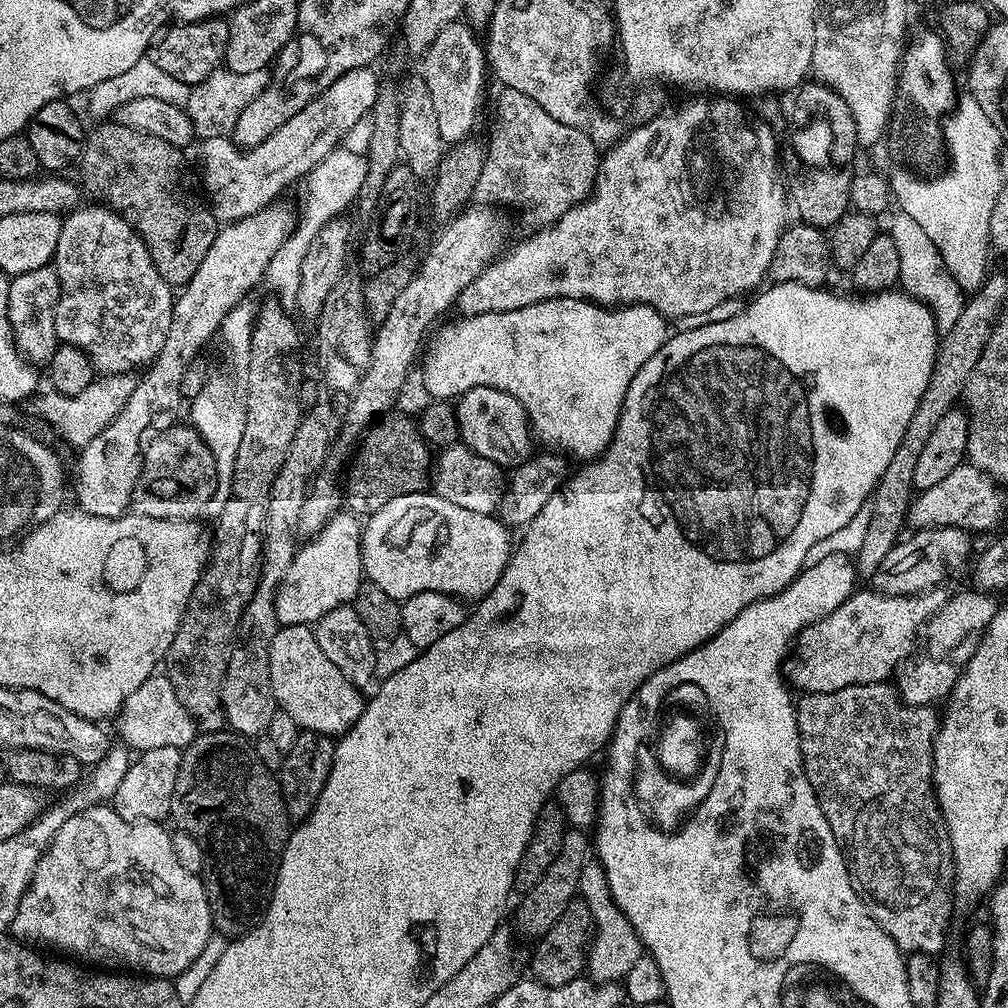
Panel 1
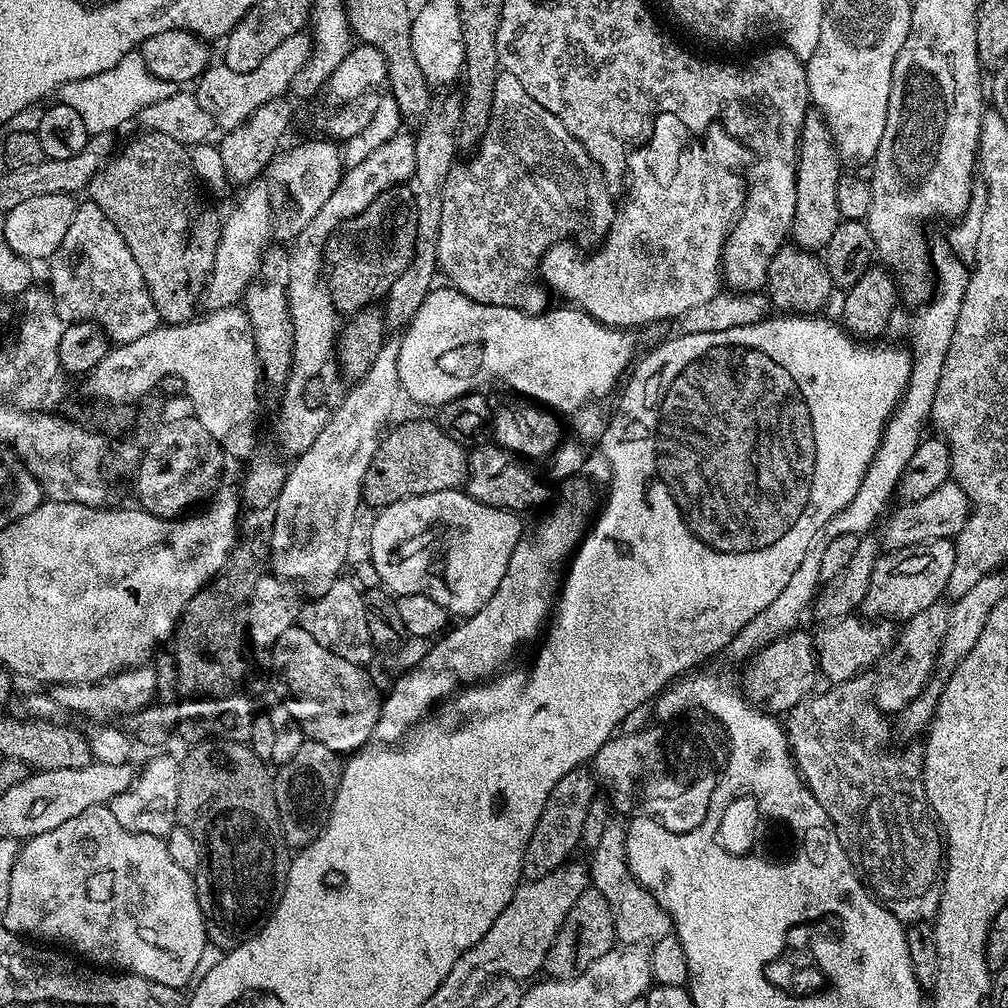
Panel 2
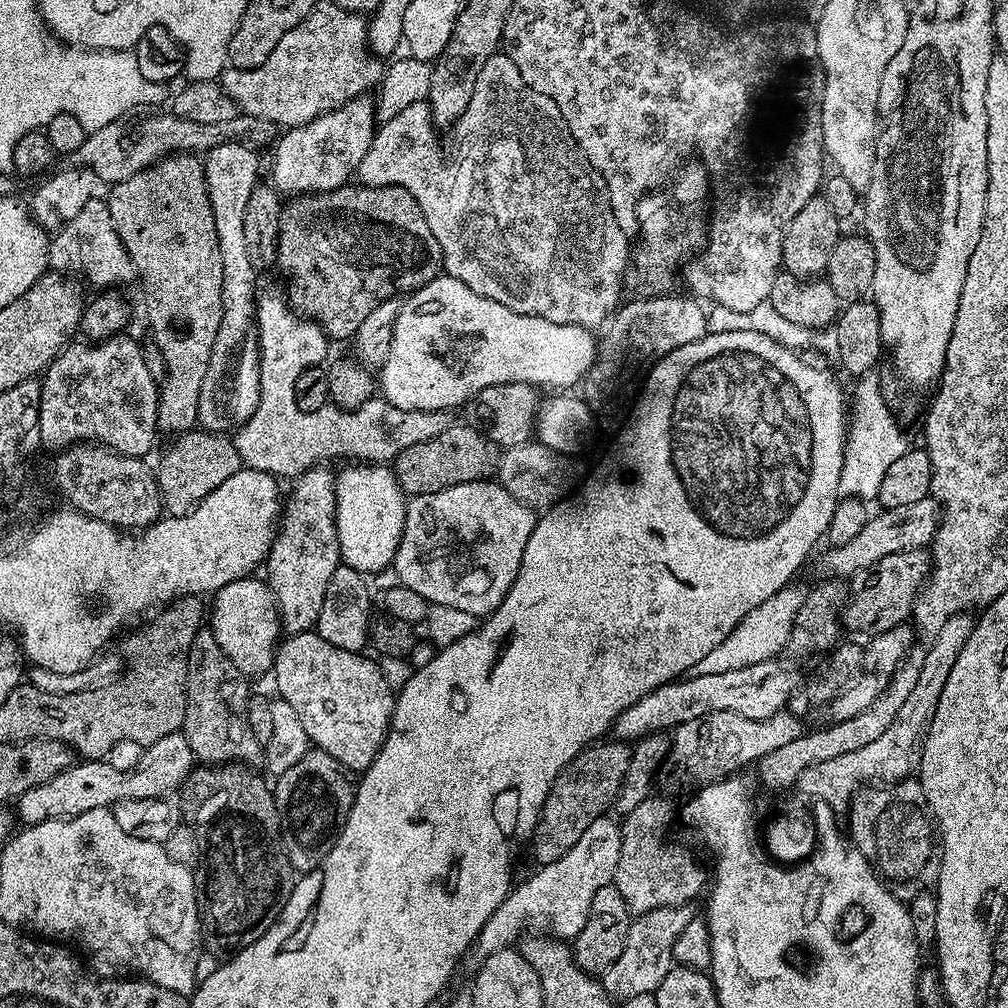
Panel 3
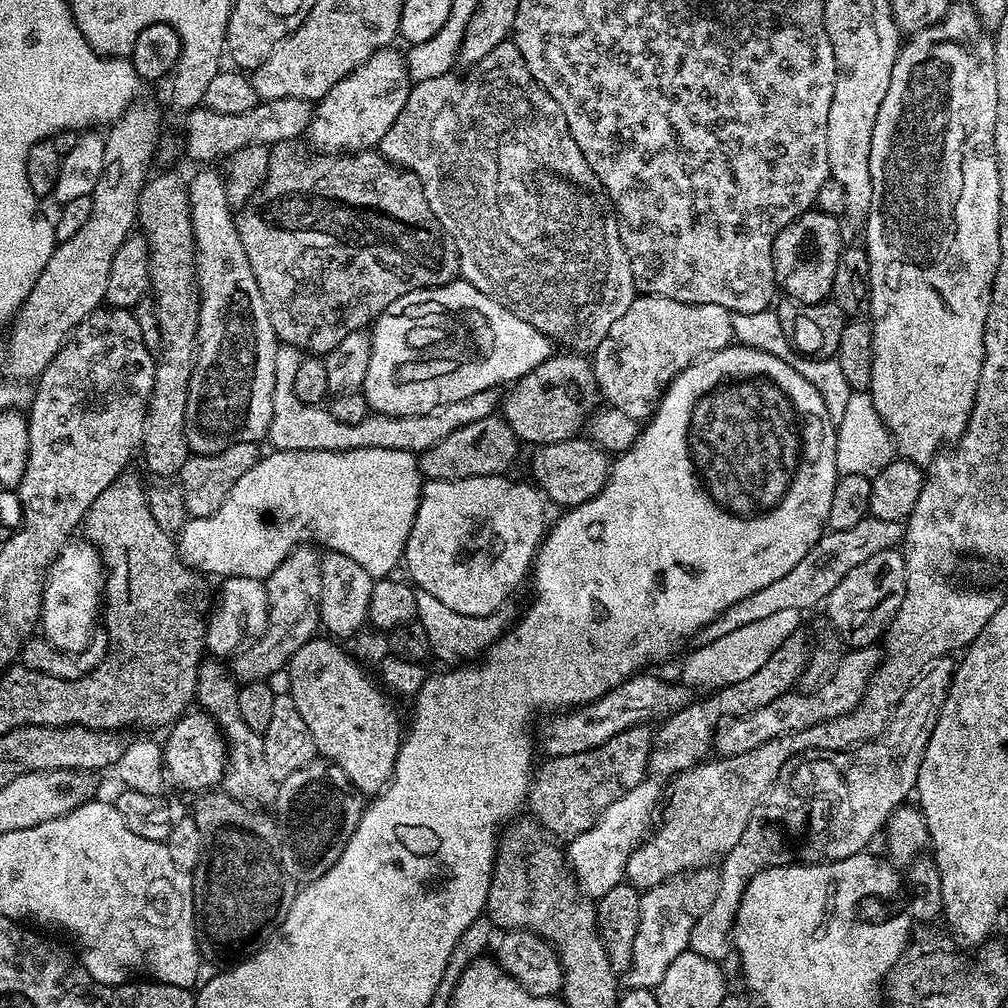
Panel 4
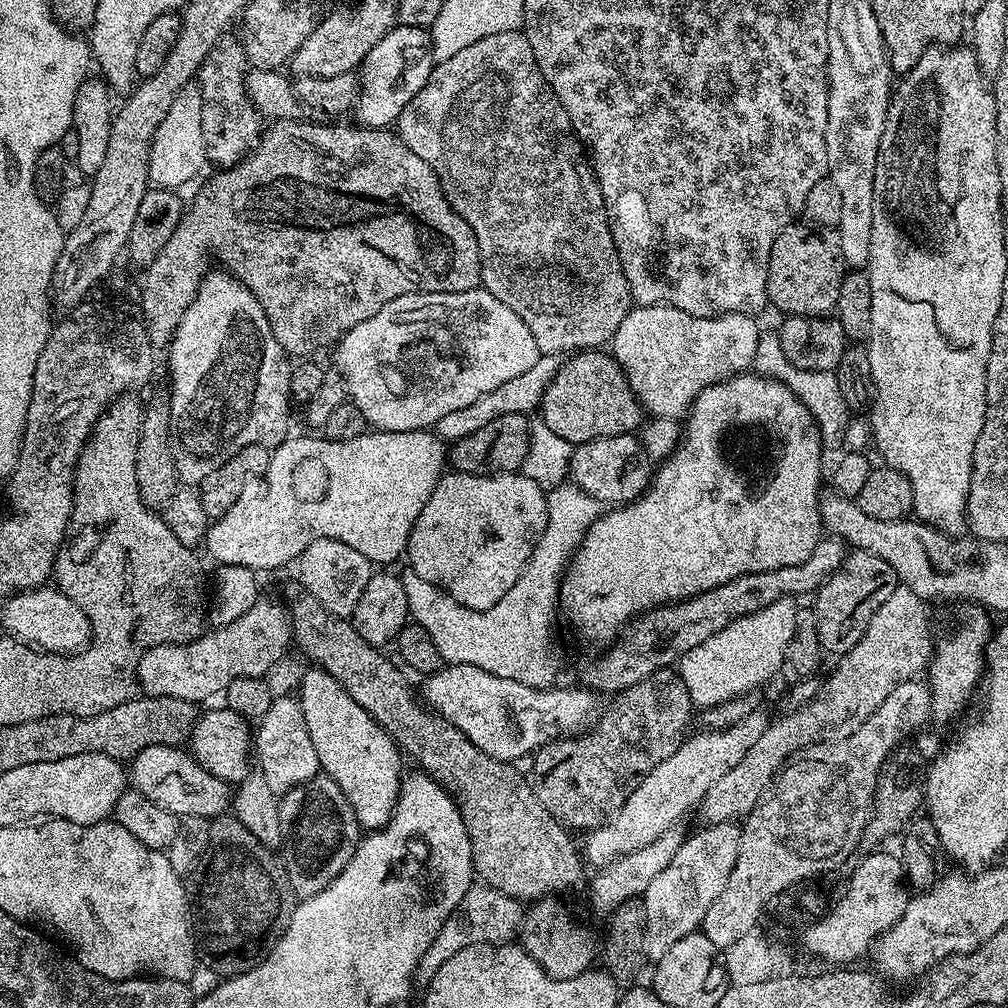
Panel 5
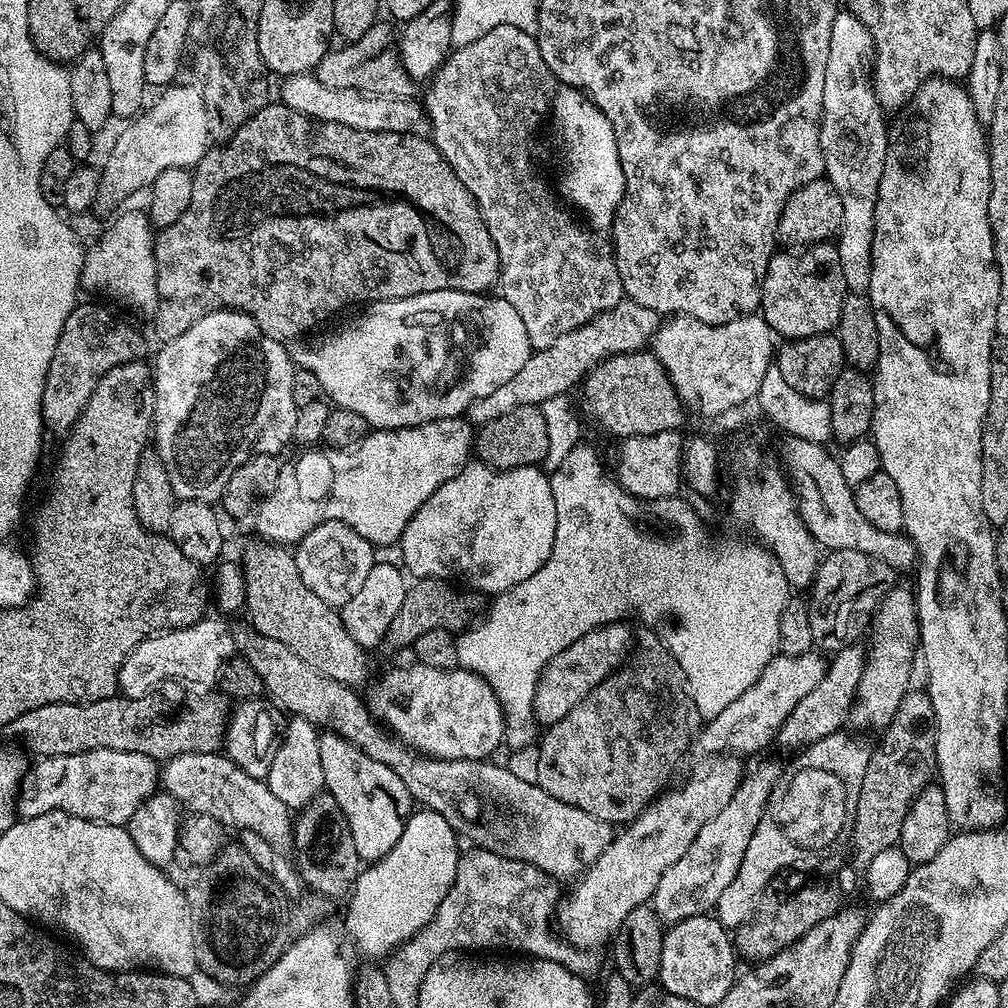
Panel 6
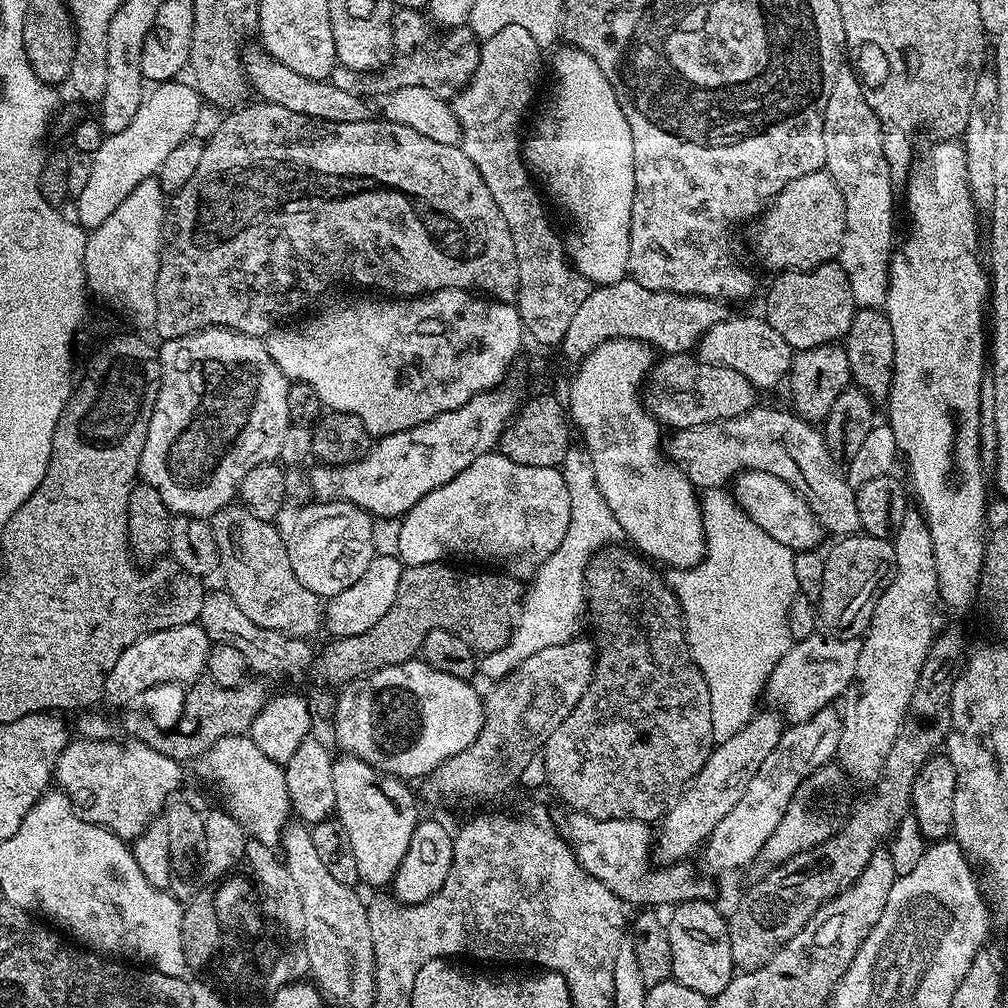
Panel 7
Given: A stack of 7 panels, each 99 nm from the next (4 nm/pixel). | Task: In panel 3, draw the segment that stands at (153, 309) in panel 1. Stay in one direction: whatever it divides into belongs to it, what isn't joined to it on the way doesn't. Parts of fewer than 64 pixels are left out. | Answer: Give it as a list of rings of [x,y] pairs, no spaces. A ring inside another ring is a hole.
[[[95,196],[49,239],[48,263],[61,274],[85,276],[96,290],[112,290],[120,286],[116,284],[124,284],[134,276],[132,257],[127,252],[108,252],[120,247],[120,236],[116,233],[116,223],[110,218],[108,203],[103,197]]]

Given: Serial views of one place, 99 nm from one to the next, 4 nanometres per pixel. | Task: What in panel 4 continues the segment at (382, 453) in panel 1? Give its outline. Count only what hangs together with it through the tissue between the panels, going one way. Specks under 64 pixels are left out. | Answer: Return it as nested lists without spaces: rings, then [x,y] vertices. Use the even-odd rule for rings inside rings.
[[[497,414],[482,418],[482,422],[470,422],[470,426],[462,426],[442,438],[438,446],[430,446],[425,452],[419,453],[421,473],[430,480],[461,480],[462,478],[474,478],[475,476],[502,476],[509,470],[508,467],[516,460],[516,455],[522,449],[521,441],[516,439],[514,430],[505,422],[503,415]]]

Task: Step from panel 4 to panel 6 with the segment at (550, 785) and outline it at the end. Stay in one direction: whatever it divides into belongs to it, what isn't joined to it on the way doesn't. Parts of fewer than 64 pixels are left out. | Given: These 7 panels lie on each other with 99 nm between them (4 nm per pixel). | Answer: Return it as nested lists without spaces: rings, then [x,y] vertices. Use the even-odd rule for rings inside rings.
[[[663,647],[660,648],[644,648],[636,657],[633,655],[627,662],[621,664],[616,671],[610,673],[598,686],[594,686],[594,690],[590,690],[590,694],[586,694],[586,698],[582,698],[582,702],[578,702],[578,706],[574,706],[574,710],[570,710],[570,714],[566,714],[566,718],[547,725],[543,729],[538,740],[540,753],[536,756],[536,776],[534,775],[534,780],[542,790],[546,790],[546,794],[558,798],[558,802],[578,806],[578,810],[586,810],[586,814],[594,814],[594,818],[602,818],[607,824],[624,826],[635,820],[653,800],[665,791],[666,785],[664,783],[667,782],[668,775],[675,770],[676,763],[684,756],[684,751],[691,744],[693,747],[702,727],[702,721],[698,714],[698,706],[694,706],[694,698],[688,689],[686,674],[682,674],[682,666],[678,666],[678,662],[672,657],[671,652]]]

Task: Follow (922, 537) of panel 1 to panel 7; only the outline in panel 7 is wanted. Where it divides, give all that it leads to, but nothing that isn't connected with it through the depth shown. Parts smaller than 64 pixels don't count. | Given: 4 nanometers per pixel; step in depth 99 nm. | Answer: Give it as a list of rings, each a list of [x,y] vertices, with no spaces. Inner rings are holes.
[[[853,534],[837,539],[835,543],[836,545],[824,556],[822,594],[818,601],[818,624],[827,635],[860,638],[868,630],[868,623],[878,598],[886,590],[886,586],[890,586],[896,573],[894,546],[891,539],[883,540],[867,534]]]

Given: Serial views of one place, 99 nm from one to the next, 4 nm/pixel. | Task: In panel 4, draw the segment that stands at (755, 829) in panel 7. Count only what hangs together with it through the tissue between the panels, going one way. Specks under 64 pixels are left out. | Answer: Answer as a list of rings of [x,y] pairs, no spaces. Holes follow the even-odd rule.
[[[705,866],[678,876],[671,876],[658,886],[649,888],[640,898],[640,921],[638,934],[634,937],[634,958],[632,967],[623,973],[622,984],[625,989],[646,988],[654,990],[658,982],[662,982],[662,974],[666,974],[670,962],[678,958],[678,954],[689,951],[690,930],[694,930],[694,922],[702,918],[702,913],[708,909],[710,902],[714,902],[714,894],[718,894],[720,873],[715,867]]]

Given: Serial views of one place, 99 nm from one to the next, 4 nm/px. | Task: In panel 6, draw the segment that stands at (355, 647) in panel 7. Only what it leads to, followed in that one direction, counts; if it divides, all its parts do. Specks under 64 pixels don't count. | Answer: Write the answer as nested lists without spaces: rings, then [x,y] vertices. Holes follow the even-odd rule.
[[[417,579],[409,587],[406,598],[402,602],[402,610],[398,610],[394,622],[390,622],[390,630],[386,630],[384,635],[384,644],[387,647],[408,650],[415,640],[426,634],[426,630],[444,628],[450,633],[459,633],[477,619],[481,611],[479,599],[481,600],[481,597],[475,591],[465,590],[448,580]]]

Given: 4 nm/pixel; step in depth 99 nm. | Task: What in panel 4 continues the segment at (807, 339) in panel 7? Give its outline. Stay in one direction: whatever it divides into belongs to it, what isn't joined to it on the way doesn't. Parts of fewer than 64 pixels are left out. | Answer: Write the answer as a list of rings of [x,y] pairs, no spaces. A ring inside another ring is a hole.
[[[809,210],[804,212],[797,220],[790,222],[774,238],[774,250],[772,251],[772,261],[774,262],[774,274],[779,291],[787,299],[796,300],[800,304],[823,304],[832,295],[834,286],[834,274],[838,274],[838,258],[843,254],[846,241],[840,237],[841,221],[835,216],[826,214],[819,210]]]

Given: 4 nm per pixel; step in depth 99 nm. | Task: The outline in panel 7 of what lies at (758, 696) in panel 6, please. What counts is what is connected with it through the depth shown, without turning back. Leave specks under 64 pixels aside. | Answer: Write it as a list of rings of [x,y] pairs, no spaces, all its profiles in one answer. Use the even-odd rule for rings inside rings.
[[[813,634],[795,641],[774,666],[766,685],[766,696],[782,710],[789,725],[805,724],[818,710],[839,701],[848,691],[859,653],[860,640],[856,638]]]

